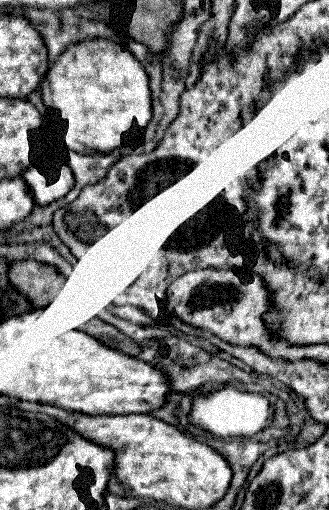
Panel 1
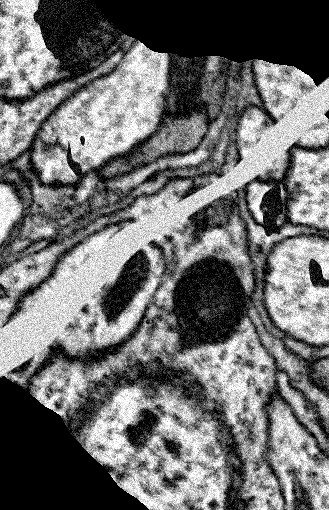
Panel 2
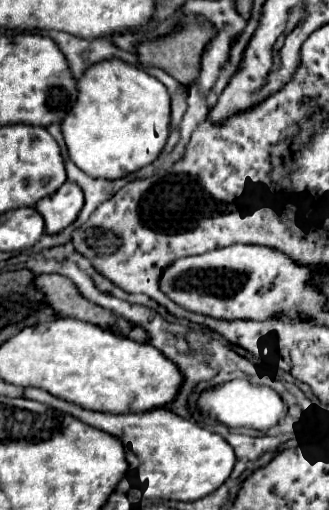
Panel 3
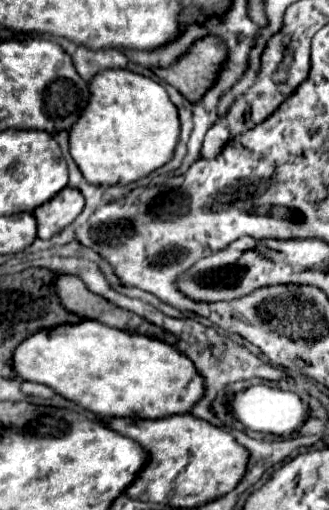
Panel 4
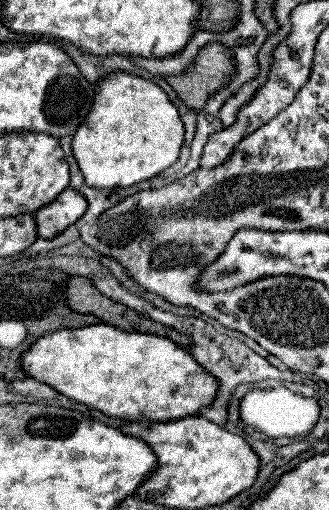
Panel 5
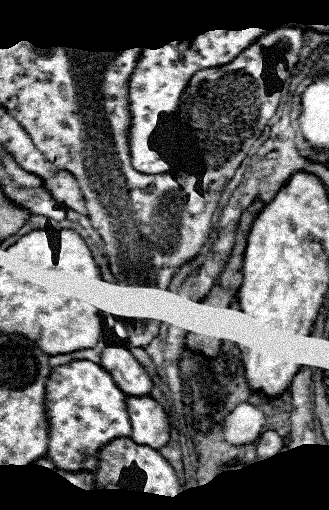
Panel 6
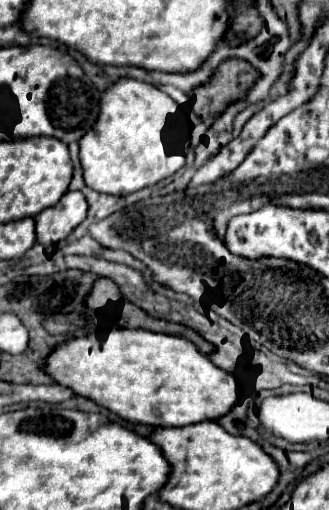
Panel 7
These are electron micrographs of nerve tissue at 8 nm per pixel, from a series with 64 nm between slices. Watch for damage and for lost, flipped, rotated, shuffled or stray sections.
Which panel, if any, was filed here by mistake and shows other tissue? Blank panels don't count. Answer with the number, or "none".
none

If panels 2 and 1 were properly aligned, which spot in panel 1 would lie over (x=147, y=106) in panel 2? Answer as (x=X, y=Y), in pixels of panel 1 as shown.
(x=58, y=347)

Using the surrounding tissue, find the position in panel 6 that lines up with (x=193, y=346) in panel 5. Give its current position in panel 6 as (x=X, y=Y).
(x=258, y=207)

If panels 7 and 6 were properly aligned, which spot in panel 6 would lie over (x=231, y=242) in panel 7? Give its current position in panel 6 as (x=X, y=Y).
(x=154, y=170)

